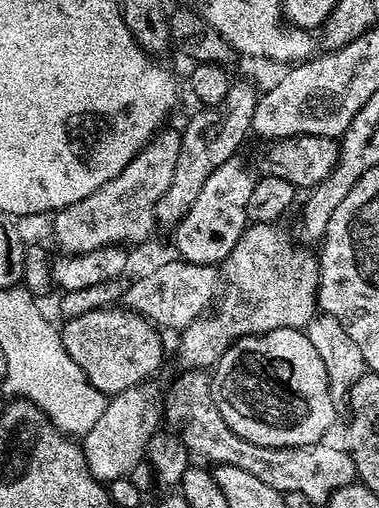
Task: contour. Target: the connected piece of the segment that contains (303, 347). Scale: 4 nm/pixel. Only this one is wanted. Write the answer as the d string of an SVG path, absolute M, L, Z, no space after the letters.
M299 328L236 340L211 369L210 383L226 426L238 438L258 446L297 448L321 443L336 416L337 401L328 385L326 366L322 366L307 331Z

